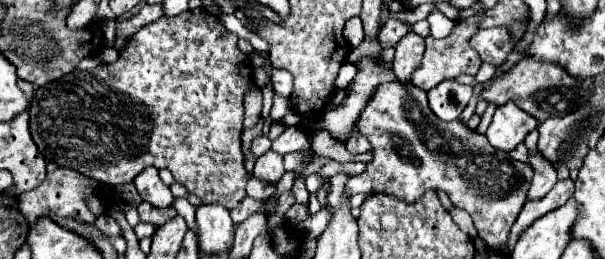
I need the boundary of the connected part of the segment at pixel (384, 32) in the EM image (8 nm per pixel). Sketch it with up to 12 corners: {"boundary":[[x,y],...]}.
{"boundary":[[387,20],[379,30],[381,48],[395,46],[409,28],[401,20]]}

